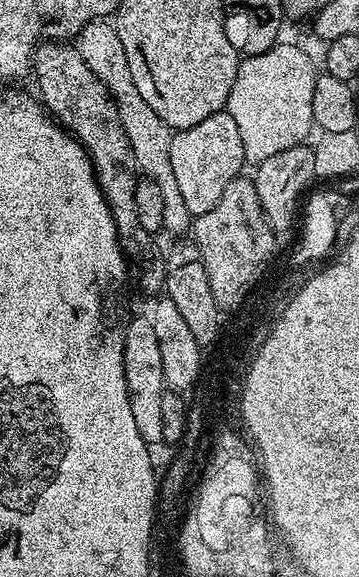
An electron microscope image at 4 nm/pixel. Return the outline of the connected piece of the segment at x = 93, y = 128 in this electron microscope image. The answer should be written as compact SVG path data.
M43 41L34 48L32 79L38 82L37 94L42 106L85 149L104 201L112 213L123 252L133 262L134 259L138 263L144 262L154 243L150 240L153 239L152 232L140 225L140 216L136 214L136 185L140 172L136 165L136 153L132 153L132 144L128 141L128 133L124 133L118 106L109 89L100 77L96 77L96 73L92 73L92 69L88 69L77 46L66 41Z

